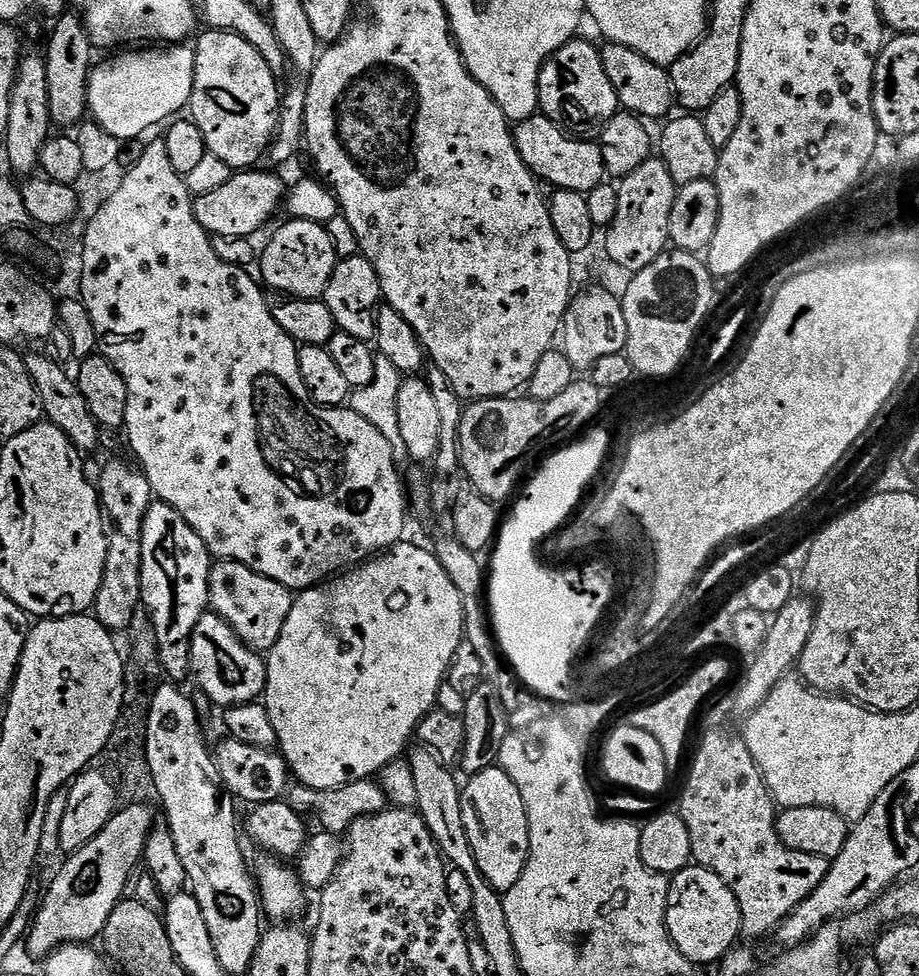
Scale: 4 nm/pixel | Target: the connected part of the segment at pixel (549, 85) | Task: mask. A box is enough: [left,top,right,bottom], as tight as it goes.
[538,38,621,130]

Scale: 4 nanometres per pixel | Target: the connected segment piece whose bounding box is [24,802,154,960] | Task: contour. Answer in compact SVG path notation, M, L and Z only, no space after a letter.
M132 802L124 807L113 814L94 839L65 859L67 861L54 880L47 885L24 942L35 959L45 959L63 945L83 945L84 940L92 940L95 936L97 939L103 933L114 906L125 899L124 887L136 863L141 863L154 822L152 812L144 802Z

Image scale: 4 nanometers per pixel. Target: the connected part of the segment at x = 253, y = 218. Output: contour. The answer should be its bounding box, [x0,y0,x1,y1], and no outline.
[195,170,286,237]

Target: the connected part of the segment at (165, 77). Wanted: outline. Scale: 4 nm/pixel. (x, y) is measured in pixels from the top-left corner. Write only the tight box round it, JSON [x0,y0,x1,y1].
[88,42,195,142]

